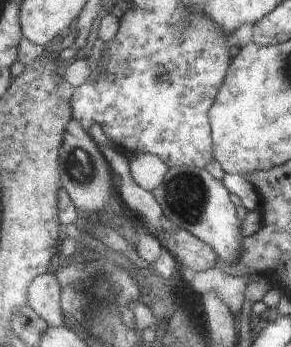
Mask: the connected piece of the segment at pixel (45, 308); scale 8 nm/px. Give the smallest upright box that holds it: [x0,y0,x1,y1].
[29,273,66,326]

